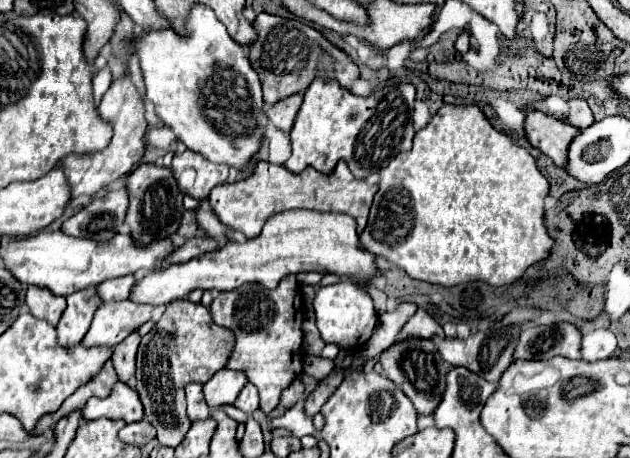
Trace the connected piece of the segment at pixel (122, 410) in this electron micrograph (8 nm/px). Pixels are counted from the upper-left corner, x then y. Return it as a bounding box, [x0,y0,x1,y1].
[82,383,144,423]

